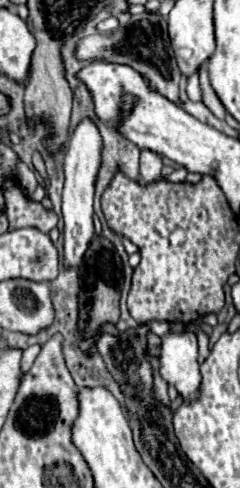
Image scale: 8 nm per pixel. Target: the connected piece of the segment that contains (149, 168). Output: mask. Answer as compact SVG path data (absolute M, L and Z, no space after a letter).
M142 150L140 156L140 184L154 184L162 180L162 160L156 152Z

